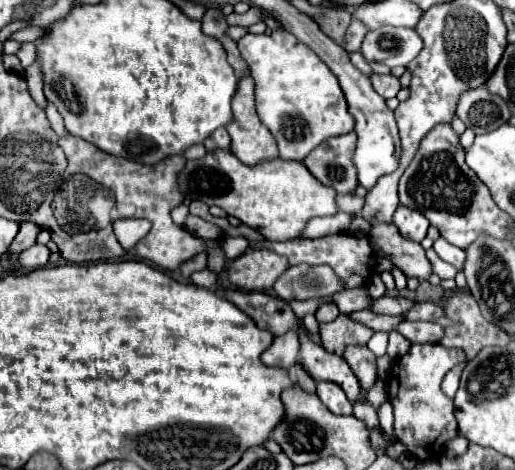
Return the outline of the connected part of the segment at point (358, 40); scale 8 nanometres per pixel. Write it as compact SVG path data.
M352 17L352 23L350 23L350 27L348 27L348 37L346 37L346 51L348 53L352 53L352 51L360 51L360 45L362 45L362 39L364 39L364 35L368 33L368 27L360 21L360 19L356 19L356 17Z

